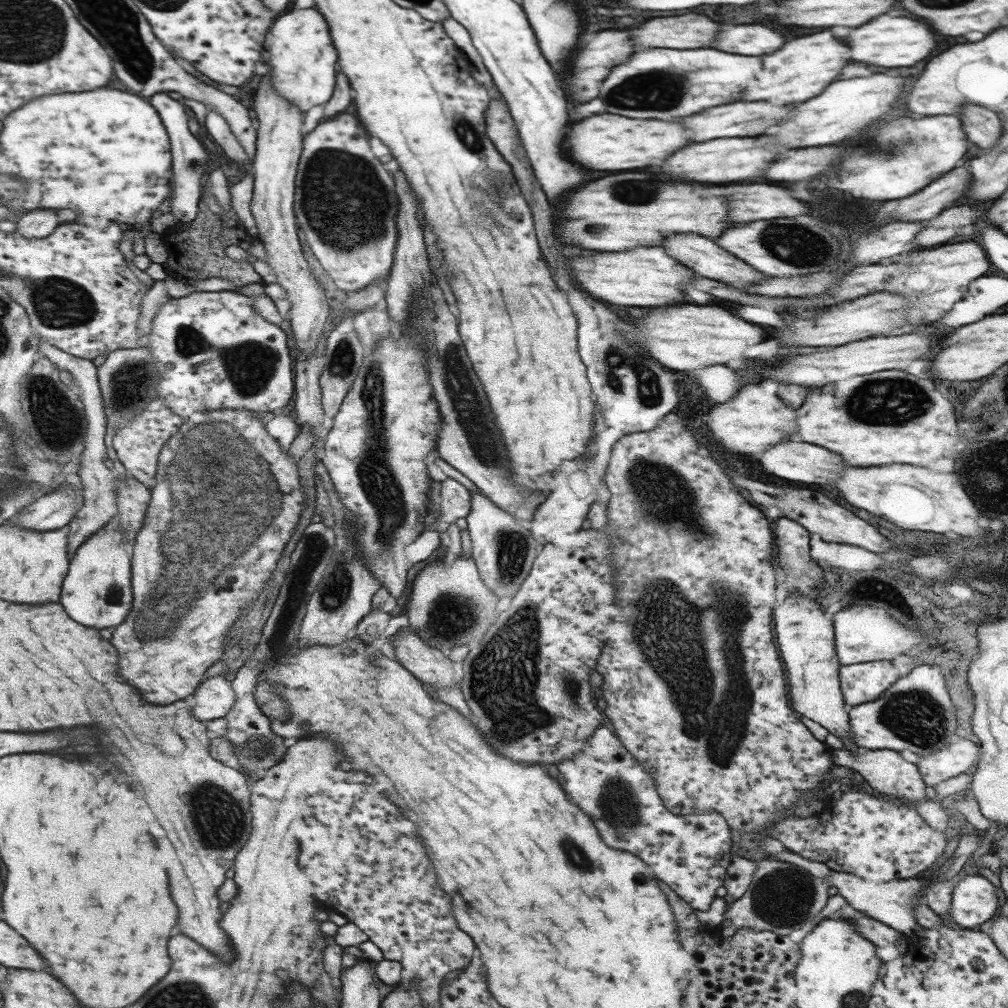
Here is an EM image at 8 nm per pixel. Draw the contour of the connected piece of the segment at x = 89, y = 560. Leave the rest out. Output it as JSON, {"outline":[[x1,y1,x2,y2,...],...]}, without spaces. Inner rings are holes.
{"outline":[[106,528,92,536,73,557,70,574,66,577,62,604,66,604,70,616,80,624,92,628,112,628,126,622,134,604,132,588,132,554,128,552,128,536,122,536,124,544,114,544,118,530]]}

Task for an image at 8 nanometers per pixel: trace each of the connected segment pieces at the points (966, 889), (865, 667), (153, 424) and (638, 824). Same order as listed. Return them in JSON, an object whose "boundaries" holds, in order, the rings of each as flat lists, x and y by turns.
{"boundaries":[[[966,874,954,885,949,912,959,926,974,929,996,916,1002,901,1002,892,992,881,980,874]],[[889,660,841,665,841,688,852,706,877,700,898,678,900,674]],[[164,398,154,401,140,416,134,417,130,425,116,432,114,446,121,461,129,473,148,484,150,488,157,486,157,476,160,472,160,456,164,446,180,432,184,424,184,417,176,414]],[[600,725,593,738,586,743,574,758,562,760,558,764,558,780,566,784,566,792,594,816,594,823,602,828,602,836,614,844,614,848,622,849,641,857,653,870,654,876,666,883,684,902,699,911,706,911,714,902,716,890,724,886,726,874,732,863,732,840,730,840,729,824,716,811,676,815,666,808,658,794,654,777,640,765,634,756,623,746,615,732,607,726]]]}

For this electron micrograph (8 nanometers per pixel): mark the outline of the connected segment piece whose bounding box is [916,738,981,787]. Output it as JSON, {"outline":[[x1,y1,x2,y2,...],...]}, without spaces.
{"outline":[[959,738,950,743,948,748,938,750,929,756,920,756,916,766,926,785,934,787,942,780,966,773,971,766,977,766,980,755,976,743]]}

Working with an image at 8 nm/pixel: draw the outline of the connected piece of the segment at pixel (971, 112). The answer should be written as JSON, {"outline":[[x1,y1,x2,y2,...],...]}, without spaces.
{"outline":[[966,104,962,106,962,114,958,117,962,120,962,128,966,128,966,136,970,136,970,142,982,148,994,146,1002,134,1002,126,996,112,990,112,982,106]]}

